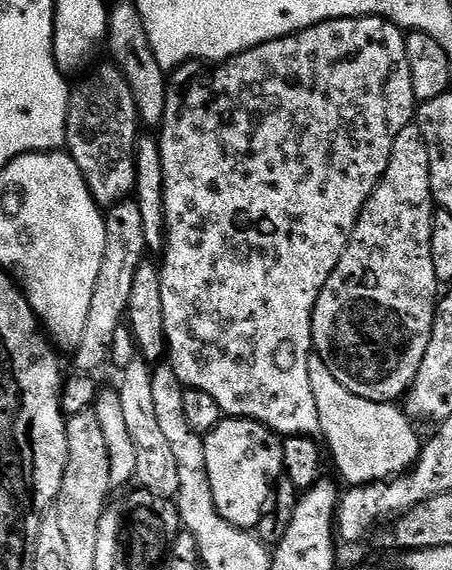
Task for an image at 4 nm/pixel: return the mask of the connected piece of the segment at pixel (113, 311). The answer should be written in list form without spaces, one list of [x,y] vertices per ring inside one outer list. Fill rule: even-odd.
[[[133,201],[116,203],[105,215],[105,257],[101,257],[101,273],[97,273],[97,285],[93,285],[93,301],[89,305],[89,318],[85,320],[85,334],[81,336],[81,345],[77,345],[73,352],[76,372],[96,373],[108,366],[113,337],[127,318],[133,277],[147,254],[141,209],[137,209]]]

